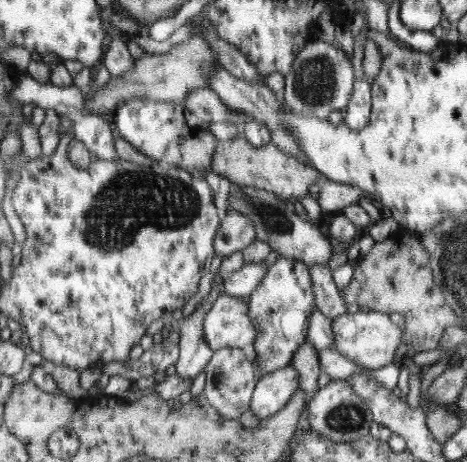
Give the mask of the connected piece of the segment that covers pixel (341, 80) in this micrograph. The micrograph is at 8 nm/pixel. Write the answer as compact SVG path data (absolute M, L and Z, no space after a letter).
M319 38L315 42L306 44L294 60L292 70L284 75L284 80L286 81L284 102L294 113L328 118L332 111L344 110L352 96L355 81L352 58L348 58L343 49Z

